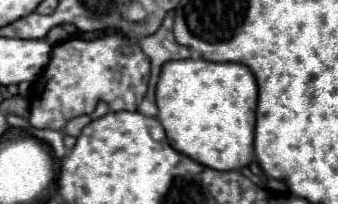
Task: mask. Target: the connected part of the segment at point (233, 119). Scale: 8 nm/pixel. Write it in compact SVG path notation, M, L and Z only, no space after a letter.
M183 59L165 63L157 83L157 107L157 119L165 127L167 141L171 143L171 147L175 147L175 151L217 171L243 169L253 161L257 83L249 67L241 63L211 63L205 59Z

